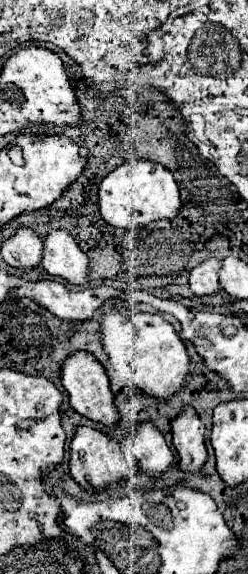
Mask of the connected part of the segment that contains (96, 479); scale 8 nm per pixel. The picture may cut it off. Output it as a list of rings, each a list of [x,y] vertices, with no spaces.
[[[77,427],[75,429],[75,435],[71,439],[69,473],[87,491],[101,489],[101,487],[105,487],[109,483],[119,481],[121,477],[133,477],[135,475],[135,471],[123,459],[123,453],[119,449],[119,441],[109,437],[109,435],[105,435],[103,431],[91,429],[91,427]]]

